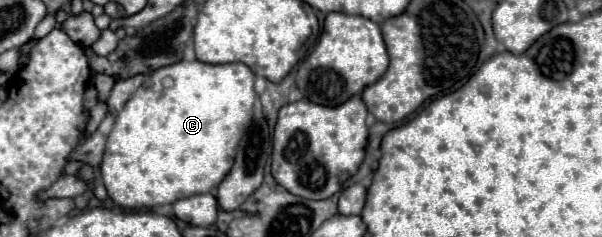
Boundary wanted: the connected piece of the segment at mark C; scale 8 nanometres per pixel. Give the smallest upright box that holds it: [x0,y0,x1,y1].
[100,60,254,208]

